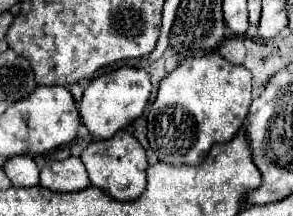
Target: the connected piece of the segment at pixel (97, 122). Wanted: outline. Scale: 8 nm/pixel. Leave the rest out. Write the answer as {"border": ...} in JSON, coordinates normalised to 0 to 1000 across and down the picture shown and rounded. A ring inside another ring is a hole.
{"border":[[[410,306],[396,324],[375,324],[300,380],[287,444],[273,463],[280,565],[314,630],[362,648],[485,537],[512,463],[512,426],[519,426],[519,389],[512,389],[512,333],[498,315]]]}

